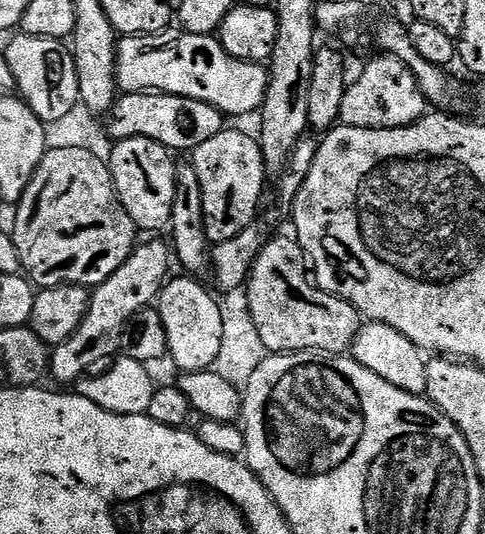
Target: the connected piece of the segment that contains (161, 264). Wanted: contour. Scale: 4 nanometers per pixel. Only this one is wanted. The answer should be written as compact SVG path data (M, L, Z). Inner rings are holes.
M161 241L138 244L131 256L121 264L119 271L112 273L103 284L92 290L83 323L79 323L64 345L52 350L51 377L53 373L55 380L69 387L82 380L92 370L89 369L92 365L105 360L108 362L118 352L127 323L139 310L150 308L161 296L162 288L170 276L169 261L171 265L171 249L166 242L165 245Z

